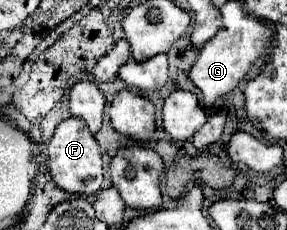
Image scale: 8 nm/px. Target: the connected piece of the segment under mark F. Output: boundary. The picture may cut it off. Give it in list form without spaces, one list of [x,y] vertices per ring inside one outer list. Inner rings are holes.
[[[70,117],[64,119],[58,127],[56,133],[52,135],[48,143],[48,157],[50,157],[50,175],[56,187],[68,193],[78,193],[78,195],[96,195],[102,189],[102,151],[96,143],[96,139],[90,135],[88,127],[84,121]]]

